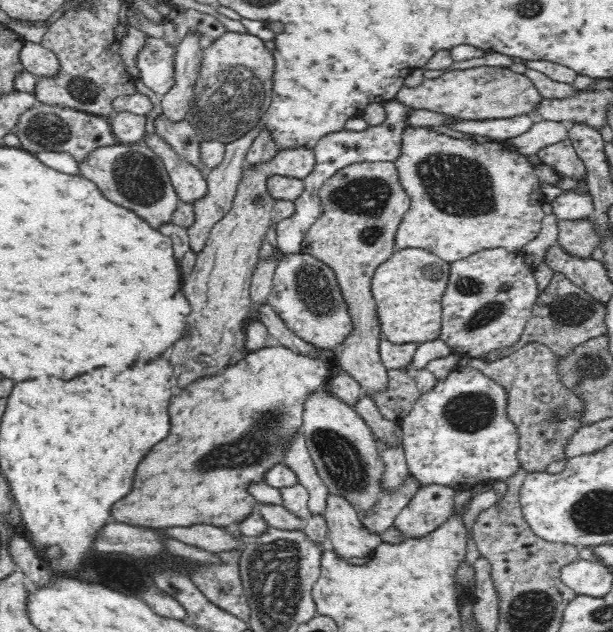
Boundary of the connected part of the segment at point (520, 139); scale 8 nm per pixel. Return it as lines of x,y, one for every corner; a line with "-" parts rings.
544,120
534,123
528,132
506,139
504,142
514,151
525,156
537,154
540,148
568,139
568,128
562,122

